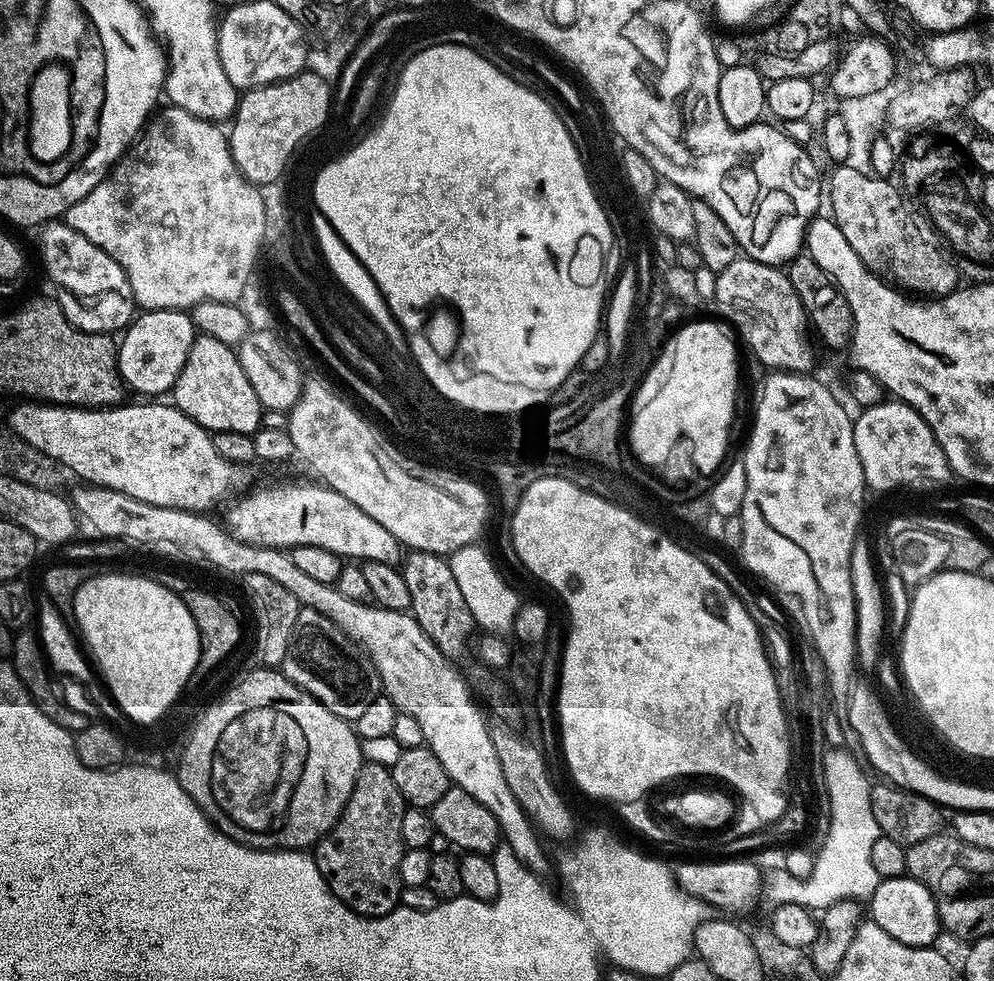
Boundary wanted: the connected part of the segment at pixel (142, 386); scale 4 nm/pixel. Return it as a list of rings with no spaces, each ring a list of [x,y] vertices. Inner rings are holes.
[[[174,308],[141,311],[132,323],[123,329],[124,341],[119,341],[118,344],[120,376],[123,377],[125,385],[146,392],[150,398],[159,397],[156,396],[159,392],[171,393],[178,374],[182,374],[182,366],[186,366],[186,354],[190,354],[190,346],[197,335],[197,328],[192,324],[187,311]]]

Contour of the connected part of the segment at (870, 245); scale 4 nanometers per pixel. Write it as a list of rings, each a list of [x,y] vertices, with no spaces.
[[[839,165],[826,194],[832,204],[832,218],[839,225],[859,260],[882,280],[914,294],[945,296],[959,285],[960,270],[946,256],[939,233],[922,218],[918,222],[905,201],[905,195],[889,179],[865,174],[850,166]]]

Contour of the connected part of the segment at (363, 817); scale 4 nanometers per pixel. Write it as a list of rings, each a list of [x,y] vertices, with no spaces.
[[[361,763],[360,773],[336,824],[314,845],[314,862],[326,886],[359,916],[385,916],[401,903],[400,863],[405,854],[402,814],[406,805],[387,767]]]

